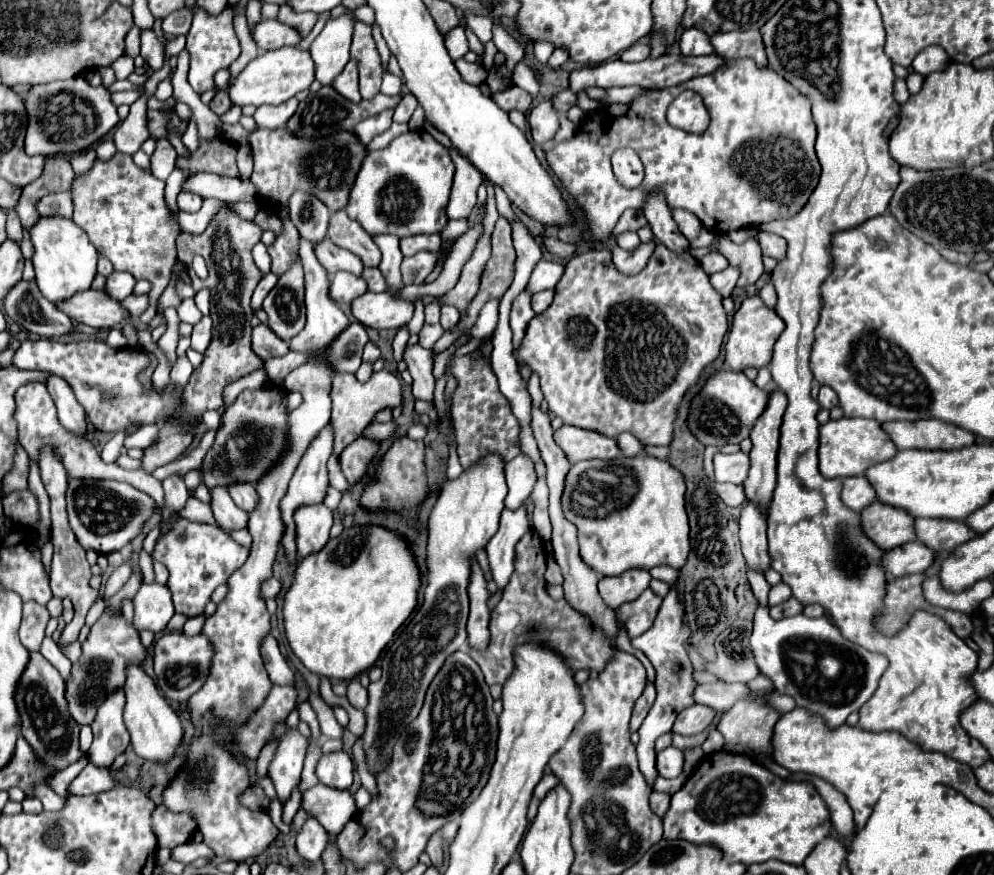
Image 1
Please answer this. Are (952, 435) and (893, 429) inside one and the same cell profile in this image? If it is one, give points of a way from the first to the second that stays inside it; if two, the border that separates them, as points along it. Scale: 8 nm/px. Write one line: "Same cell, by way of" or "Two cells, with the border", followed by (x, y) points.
Same cell, by way of (923, 428)

